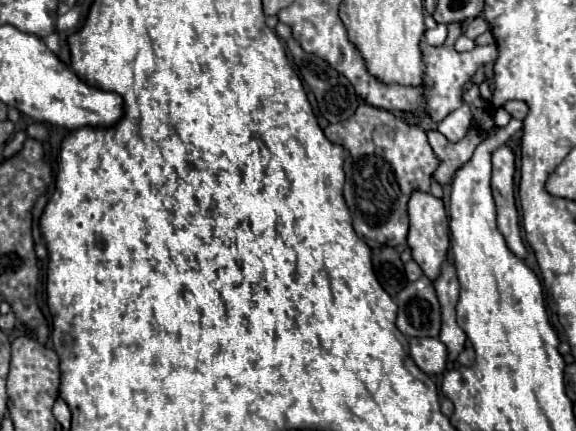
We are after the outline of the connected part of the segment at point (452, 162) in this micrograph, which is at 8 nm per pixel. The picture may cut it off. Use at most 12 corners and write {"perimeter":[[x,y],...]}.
{"perimeter":[[437,130],[427,140],[439,160],[433,180],[449,184],[455,170],[471,158],[483,136],[475,130],[461,142]]}

